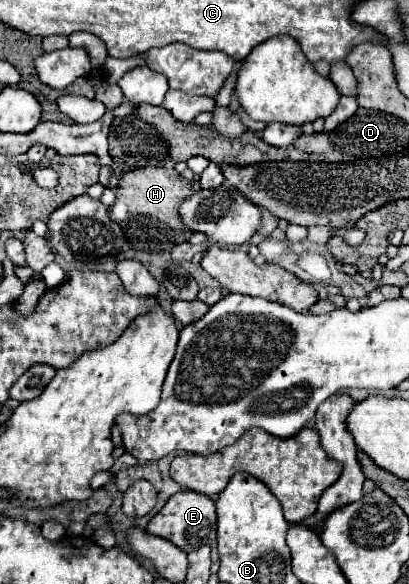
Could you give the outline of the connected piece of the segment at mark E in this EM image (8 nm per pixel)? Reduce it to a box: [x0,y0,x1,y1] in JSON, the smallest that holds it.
[147,490,217,552]

